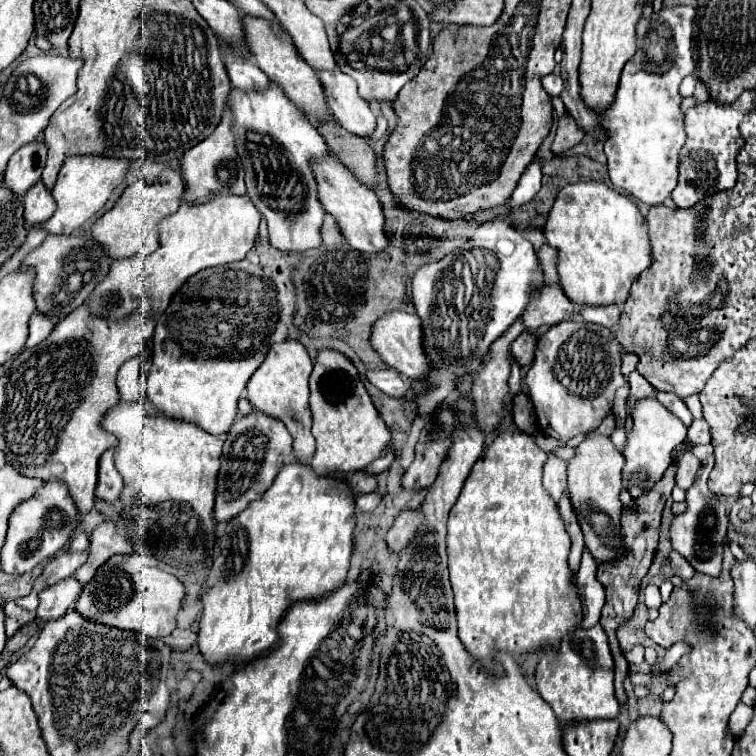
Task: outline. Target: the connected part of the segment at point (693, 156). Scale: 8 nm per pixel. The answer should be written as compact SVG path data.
M749 90L743 92L743 96L733 104L719 106L717 102L707 100L699 106L693 106L687 112L685 116L687 144L683 144L681 148L679 180L675 190L671 192L671 198L677 204L677 208L691 208L701 198L735 186L737 178L735 156L743 146L743 138L739 134L739 122L751 112L753 106L755 106L755 90Z

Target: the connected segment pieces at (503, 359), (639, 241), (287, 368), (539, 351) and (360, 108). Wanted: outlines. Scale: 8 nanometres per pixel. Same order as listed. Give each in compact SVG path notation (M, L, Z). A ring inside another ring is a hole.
M517 320L511 328L507 328L507 332L503 332L503 336L499 340L495 340L495 344L489 348L487 354L487 362L481 366L481 370L475 374L473 386L471 386L471 396L475 402L475 412L477 412L477 424L483 428L483 432L491 432L495 424L501 422L503 414L505 414L505 402L507 402L507 378L509 378L509 368L511 368L511 360L509 360L509 346L511 342L525 332L525 326L521 320Z
M577 182L567 184L559 190L555 204L547 216L545 240L551 248L557 250L557 274L559 286L565 296L579 306L605 306L605 304L623 304L629 296L633 280L651 266L651 242L647 236L647 224L635 202L621 194L619 190L603 182Z
M283 340L279 344L273 344L263 360L263 364L257 368L257 372L251 376L249 384L247 384L247 400L251 402L251 406L275 420L281 420L285 424L285 428L289 430L289 434L293 436L293 452L295 452L295 460L301 464L309 464L311 456L315 452L315 438L311 434L311 410L309 410L309 374L313 370L313 362L305 350L305 346L297 340Z
M563 320L539 336L525 384L529 388L529 398L533 400L541 432L561 444L567 444L571 438L599 426L613 404L615 390L627 384L619 370L619 362L619 342L609 328L599 324Z
M317 70L317 76L323 84L323 92L335 120L349 132L367 138L367 134L371 134L375 128L375 114L371 112L369 104L357 94L355 80L339 70Z

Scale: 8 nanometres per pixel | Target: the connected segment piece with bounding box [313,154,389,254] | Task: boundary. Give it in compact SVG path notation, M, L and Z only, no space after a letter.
M333 154L325 156L323 160L315 160L313 170L319 188L319 200L323 208L337 220L345 240L359 252L369 252L369 254L381 252L387 246L389 238L383 232L385 218L381 212L381 202L377 200L375 192L365 184L361 184Z

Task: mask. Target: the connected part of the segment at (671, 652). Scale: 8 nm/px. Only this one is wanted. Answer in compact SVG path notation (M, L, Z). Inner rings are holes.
M683 642L673 644L673 646L665 652L665 656L659 660L659 664L657 664L657 668L655 668L655 674L661 676L661 674L669 672L669 670L679 662L679 658L681 658L683 654L687 654L687 652L691 652L691 646L687 646L687 644L683 644Z

